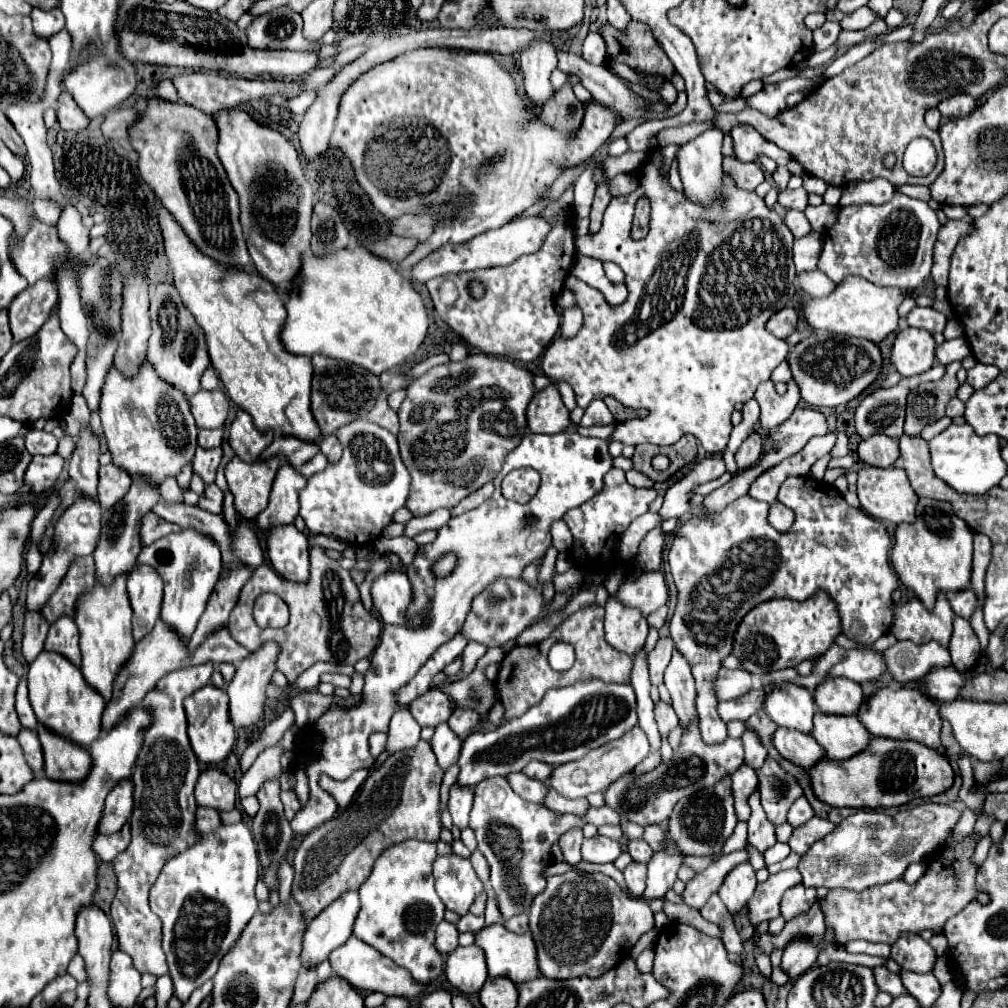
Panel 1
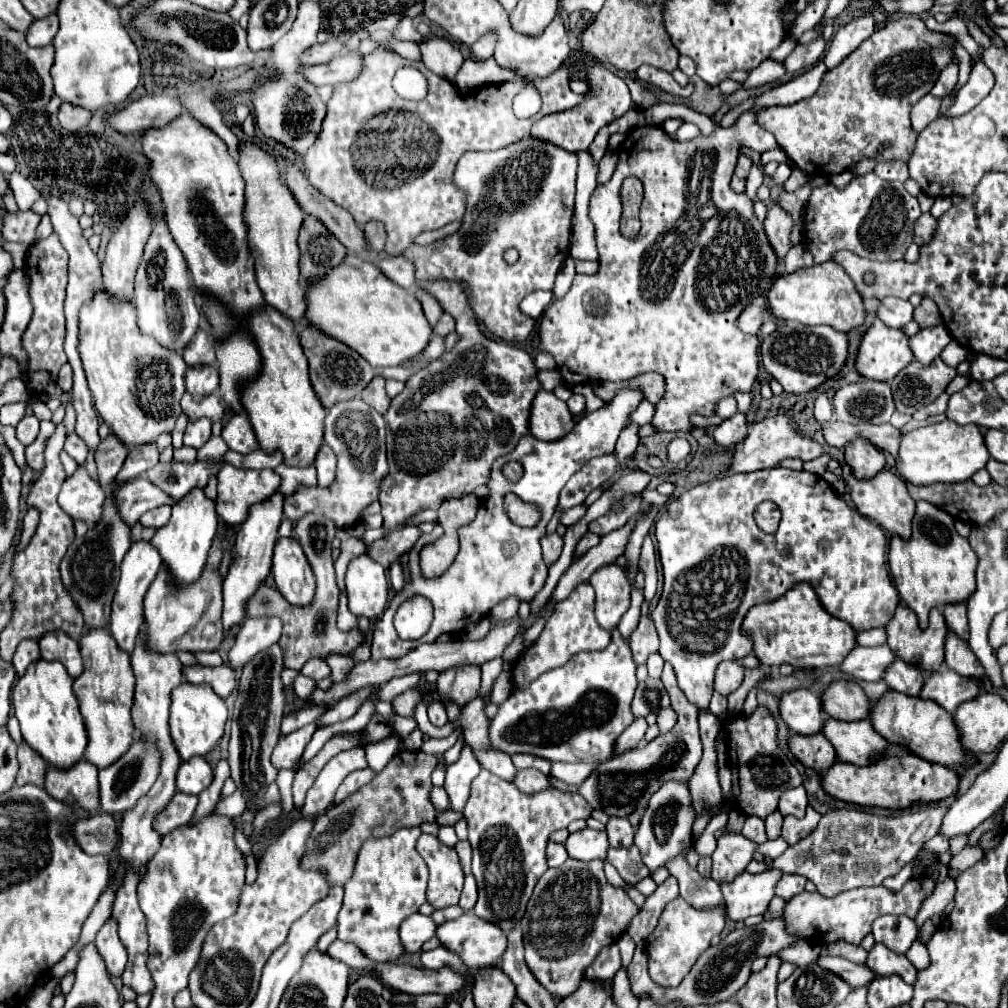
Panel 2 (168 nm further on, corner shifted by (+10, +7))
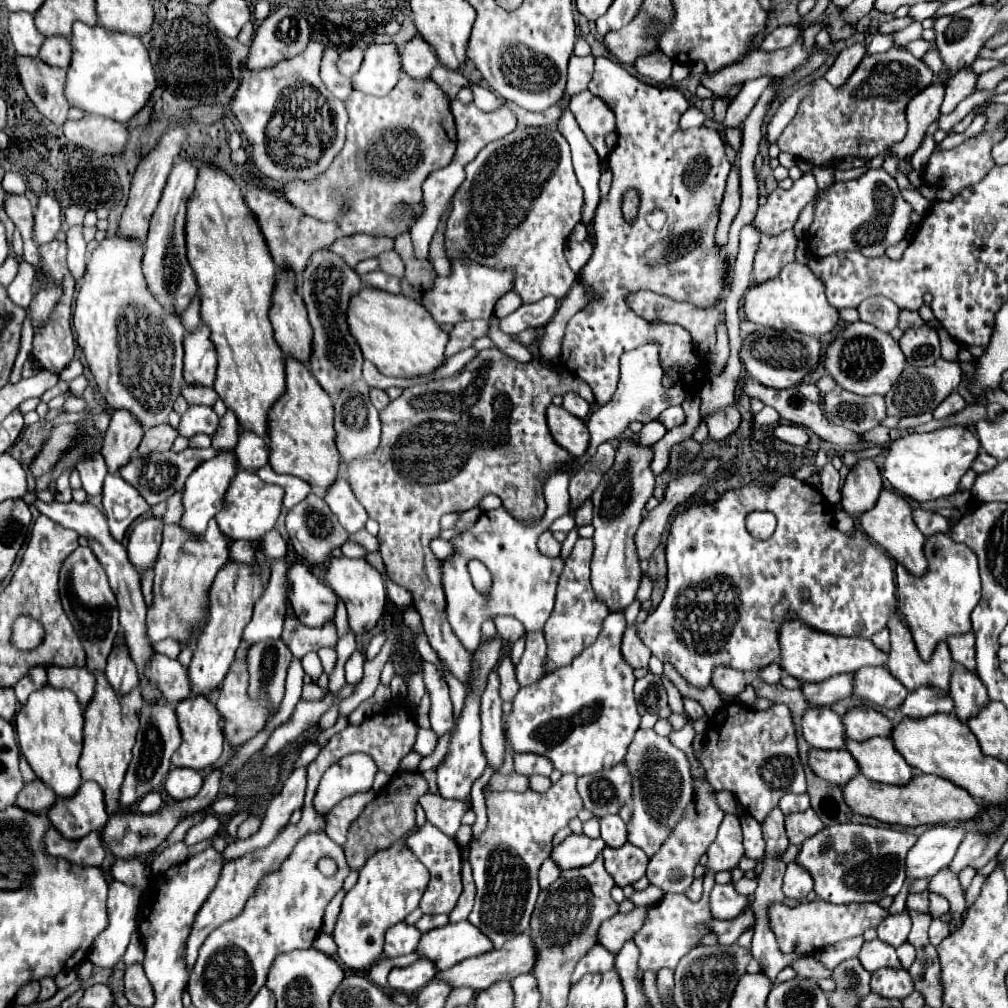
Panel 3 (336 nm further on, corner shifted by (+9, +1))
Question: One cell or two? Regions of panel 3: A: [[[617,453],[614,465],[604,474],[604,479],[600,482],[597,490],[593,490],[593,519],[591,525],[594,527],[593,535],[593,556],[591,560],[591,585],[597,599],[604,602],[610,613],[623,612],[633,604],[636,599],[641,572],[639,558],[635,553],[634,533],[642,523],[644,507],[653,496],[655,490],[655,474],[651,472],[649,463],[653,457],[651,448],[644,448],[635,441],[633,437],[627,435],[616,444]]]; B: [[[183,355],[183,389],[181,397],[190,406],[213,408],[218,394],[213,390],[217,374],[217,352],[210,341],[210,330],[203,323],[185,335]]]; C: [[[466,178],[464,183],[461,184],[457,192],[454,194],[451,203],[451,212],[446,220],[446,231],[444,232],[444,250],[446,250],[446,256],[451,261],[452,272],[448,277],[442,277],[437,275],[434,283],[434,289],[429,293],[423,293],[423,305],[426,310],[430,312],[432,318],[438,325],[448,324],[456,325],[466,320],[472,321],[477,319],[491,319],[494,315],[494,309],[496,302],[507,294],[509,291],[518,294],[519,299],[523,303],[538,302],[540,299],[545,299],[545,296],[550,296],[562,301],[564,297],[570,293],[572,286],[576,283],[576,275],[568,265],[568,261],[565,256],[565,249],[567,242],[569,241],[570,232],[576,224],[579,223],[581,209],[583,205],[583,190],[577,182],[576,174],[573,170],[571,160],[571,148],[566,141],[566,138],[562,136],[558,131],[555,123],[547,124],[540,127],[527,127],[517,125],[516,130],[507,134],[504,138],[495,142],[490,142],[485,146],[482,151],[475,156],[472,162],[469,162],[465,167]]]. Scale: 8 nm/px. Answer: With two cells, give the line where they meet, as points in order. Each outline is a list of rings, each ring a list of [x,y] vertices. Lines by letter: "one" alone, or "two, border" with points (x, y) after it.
A: one
B: two, border (183, 383), (198, 385), (212, 387)
C: two, border (451, 261), (455, 258), (470, 260), (496, 270), (508, 270), (512, 275), (511, 290)

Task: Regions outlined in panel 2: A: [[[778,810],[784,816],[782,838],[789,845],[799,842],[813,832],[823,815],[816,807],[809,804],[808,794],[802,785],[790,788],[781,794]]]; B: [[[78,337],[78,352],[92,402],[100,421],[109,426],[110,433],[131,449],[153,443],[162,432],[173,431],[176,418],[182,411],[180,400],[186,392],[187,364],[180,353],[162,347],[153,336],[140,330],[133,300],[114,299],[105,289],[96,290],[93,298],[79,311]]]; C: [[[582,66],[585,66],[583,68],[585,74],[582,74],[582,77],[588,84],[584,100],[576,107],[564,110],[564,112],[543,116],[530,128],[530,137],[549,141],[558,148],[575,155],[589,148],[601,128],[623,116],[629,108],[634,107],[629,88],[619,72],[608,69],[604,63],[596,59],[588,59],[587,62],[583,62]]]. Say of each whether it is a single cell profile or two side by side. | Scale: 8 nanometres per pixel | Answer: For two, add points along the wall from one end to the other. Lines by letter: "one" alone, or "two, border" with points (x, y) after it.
A: two, border (809, 804), (801, 817), (792, 814), (784, 817)
B: one
C: one

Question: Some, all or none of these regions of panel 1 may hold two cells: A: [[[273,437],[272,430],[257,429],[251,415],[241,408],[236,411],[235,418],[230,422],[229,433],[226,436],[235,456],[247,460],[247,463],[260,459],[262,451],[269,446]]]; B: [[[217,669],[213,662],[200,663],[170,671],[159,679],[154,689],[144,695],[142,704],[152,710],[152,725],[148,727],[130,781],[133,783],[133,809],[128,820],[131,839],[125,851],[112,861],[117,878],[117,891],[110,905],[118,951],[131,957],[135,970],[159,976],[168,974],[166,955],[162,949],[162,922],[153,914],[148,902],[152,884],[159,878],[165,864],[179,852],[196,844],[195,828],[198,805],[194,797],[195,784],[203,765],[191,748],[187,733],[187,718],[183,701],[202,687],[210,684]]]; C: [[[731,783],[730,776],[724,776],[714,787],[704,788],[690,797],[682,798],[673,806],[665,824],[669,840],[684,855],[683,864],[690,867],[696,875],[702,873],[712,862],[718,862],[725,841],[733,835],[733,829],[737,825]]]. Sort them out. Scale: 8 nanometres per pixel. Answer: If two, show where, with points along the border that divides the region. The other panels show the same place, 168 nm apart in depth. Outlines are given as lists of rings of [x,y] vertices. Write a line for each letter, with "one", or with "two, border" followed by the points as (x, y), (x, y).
A: one
B: one
C: two, border (684, 856), (688, 854), (709, 856), (714, 861)

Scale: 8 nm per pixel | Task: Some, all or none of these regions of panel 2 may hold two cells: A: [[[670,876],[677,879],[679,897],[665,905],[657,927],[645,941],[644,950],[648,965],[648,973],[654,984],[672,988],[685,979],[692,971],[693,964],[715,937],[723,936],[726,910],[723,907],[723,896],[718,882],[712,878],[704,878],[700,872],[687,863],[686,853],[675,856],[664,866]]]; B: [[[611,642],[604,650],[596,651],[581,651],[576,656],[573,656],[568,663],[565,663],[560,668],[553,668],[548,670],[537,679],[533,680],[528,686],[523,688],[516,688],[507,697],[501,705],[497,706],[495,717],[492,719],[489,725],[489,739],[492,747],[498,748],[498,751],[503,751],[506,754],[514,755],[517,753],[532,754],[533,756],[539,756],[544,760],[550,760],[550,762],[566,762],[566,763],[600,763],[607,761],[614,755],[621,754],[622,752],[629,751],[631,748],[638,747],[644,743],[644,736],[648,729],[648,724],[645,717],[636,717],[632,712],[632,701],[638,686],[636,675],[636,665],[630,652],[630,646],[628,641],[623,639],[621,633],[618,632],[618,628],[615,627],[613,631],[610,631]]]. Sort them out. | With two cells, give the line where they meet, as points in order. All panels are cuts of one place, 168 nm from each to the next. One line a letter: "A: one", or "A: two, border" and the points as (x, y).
A: two, border (680, 896), (694, 907), (709, 910), (718, 905), (722, 906)
B: two, border (635, 716), (617, 737), (614, 744), (614, 754)

